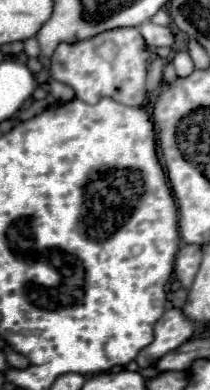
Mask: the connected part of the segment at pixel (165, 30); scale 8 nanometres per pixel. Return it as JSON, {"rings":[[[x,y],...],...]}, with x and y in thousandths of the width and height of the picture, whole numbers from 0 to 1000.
{"rings":[[[700,54],[662,74],[671,74],[671,90],[690,95],[700,115],[729,126],[738,121],[824,121],[824,110],[833,110],[833,90],[824,90],[814,69],[767,69],[767,64]]]}

